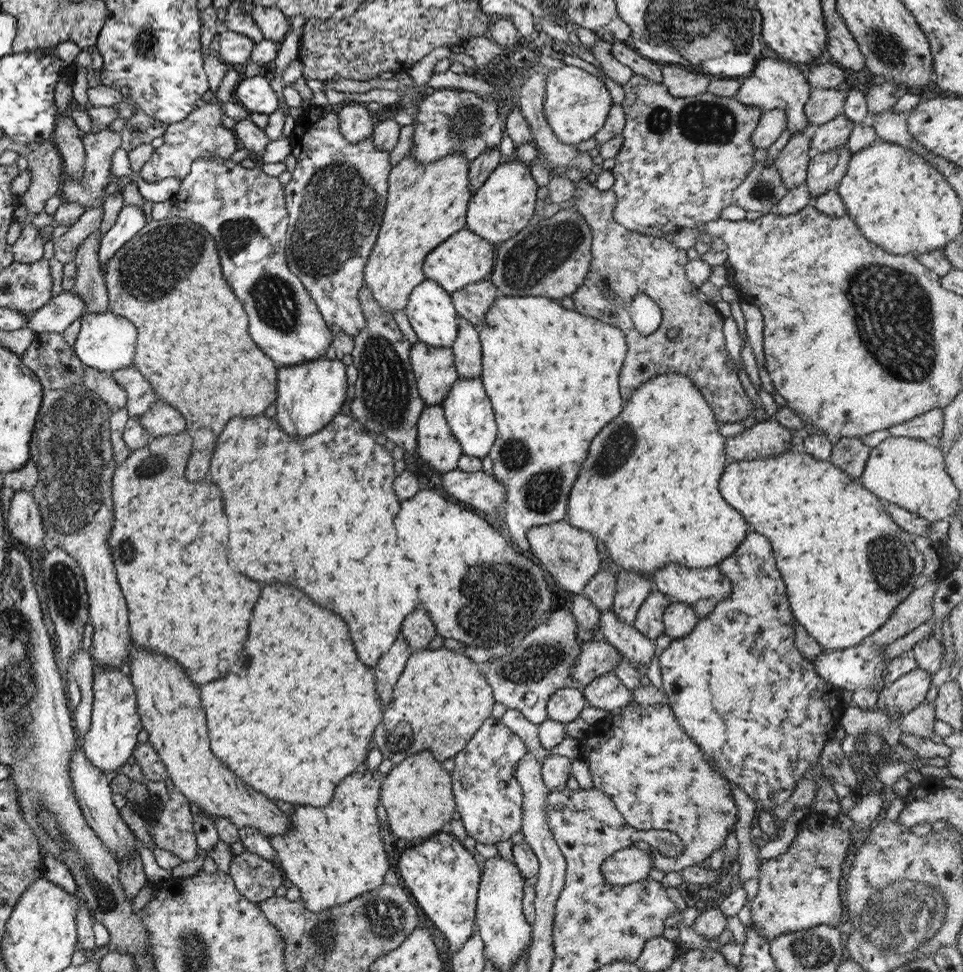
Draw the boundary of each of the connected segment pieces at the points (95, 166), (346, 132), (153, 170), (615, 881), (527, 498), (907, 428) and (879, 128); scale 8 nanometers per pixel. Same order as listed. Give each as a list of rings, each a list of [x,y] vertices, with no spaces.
[[[106,127],[100,128],[96,133],[86,133],[82,137],[82,148],[85,155],[85,159],[83,159],[83,175],[81,175],[79,181],[75,181],[75,179],[71,179],[69,175],[65,175],[63,170],[62,182],[60,183],[58,195],[63,203],[75,202],[75,204],[81,204],[81,206],[85,206],[87,209],[97,208],[102,205],[105,198],[105,188],[107,188],[107,184],[112,181],[111,172],[109,171],[109,161],[111,160],[113,151],[120,147],[120,137],[117,132],[112,132]]]
[[[343,103],[336,108],[339,132],[347,143],[357,143],[368,138],[374,127],[365,104]]]
[[[206,102],[202,107],[199,106],[189,113],[181,122],[167,125],[161,136],[163,144],[153,150],[151,157],[139,169],[138,176],[149,183],[169,177],[181,181],[187,176],[191,162],[197,158],[219,156],[219,158],[229,159],[236,151],[237,144],[235,144],[233,130],[221,125],[223,116],[225,111],[221,109],[219,102]]]
[[[635,846],[615,851],[599,865],[605,882],[611,882],[611,885],[617,886],[645,880],[651,868],[653,868],[651,856],[647,856],[643,850]]]
[[[498,295],[483,316],[483,324],[478,328],[478,337],[481,344],[481,384],[483,384],[485,394],[489,398],[496,424],[495,440],[486,454],[492,462],[489,474],[495,476],[495,481],[504,487],[504,505],[501,510],[505,511],[504,523],[507,525],[507,534],[509,534],[513,546],[531,553],[530,545],[525,542],[524,538],[527,530],[533,526],[549,525],[565,519],[568,493],[571,491],[575,476],[577,476],[577,470],[579,470],[579,466],[587,454],[587,446],[591,444],[591,438],[607,422],[611,422],[611,418],[615,418],[621,410],[621,398],[617,392],[617,374],[621,370],[623,357],[627,353],[625,331],[599,322],[595,318],[581,316],[573,310],[563,310],[559,304],[551,302],[549,297],[523,296],[523,298],[519,298],[517,296]]]
[[[932,408],[903,423],[886,428],[890,437],[905,437],[934,442],[943,430],[943,412],[940,408]]]
[[[892,107],[872,114],[872,127],[884,142],[894,143],[895,145],[909,149],[915,153],[920,152],[922,147],[917,145],[907,130],[907,113],[895,112]]]

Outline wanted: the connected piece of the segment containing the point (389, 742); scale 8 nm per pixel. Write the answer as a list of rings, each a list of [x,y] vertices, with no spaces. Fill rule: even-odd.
[[[443,646],[435,650],[423,648],[412,651],[394,684],[389,704],[383,707],[381,720],[372,734],[371,745],[379,750],[383,759],[389,759],[393,766],[421,750],[429,750],[432,758],[439,763],[454,758],[491,714],[494,698],[490,686],[483,678],[481,667],[461,651],[457,653]]]

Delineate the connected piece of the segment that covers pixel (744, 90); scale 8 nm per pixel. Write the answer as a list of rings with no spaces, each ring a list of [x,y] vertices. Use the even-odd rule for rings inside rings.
[[[760,57],[755,62],[753,71],[740,79],[740,85],[732,97],[745,106],[757,106],[761,111],[775,108],[783,110],[787,116],[786,130],[793,135],[795,132],[801,134],[805,128],[812,129],[803,112],[803,104],[805,104],[809,92],[810,88],[806,79],[793,63],[777,58]]]

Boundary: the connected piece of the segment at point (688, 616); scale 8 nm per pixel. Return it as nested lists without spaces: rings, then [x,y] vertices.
[[[671,600],[669,606],[663,611],[663,635],[671,640],[683,638],[691,633],[697,622],[698,618],[696,618],[691,607],[683,604],[683,602]]]

